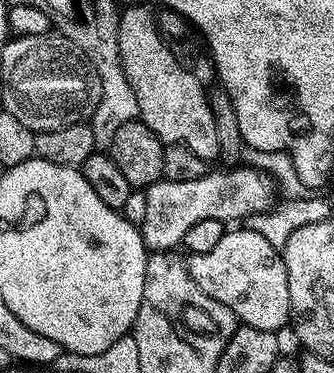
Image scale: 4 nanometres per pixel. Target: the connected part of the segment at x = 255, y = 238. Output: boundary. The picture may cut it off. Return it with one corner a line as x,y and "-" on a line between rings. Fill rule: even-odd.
240,229
240,231
231,231
228,230
221,237
221,241
211,250
209,253
197,253
196,255
191,255
190,258
187,259
187,271
191,275
191,279
193,281
197,281
197,285
203,292
209,297
213,297
216,303
220,303
221,305
225,305
230,309
232,313
234,313
236,320
240,324
256,327
257,329
265,329
266,331
274,331
276,333
282,332
283,326
288,326
290,317
291,317
291,302
289,301
289,277
285,273
285,265
283,264
283,257
281,251
277,248
274,248
273,245
269,243
265,239
265,237
261,237
261,235
257,232
249,231
246,229

